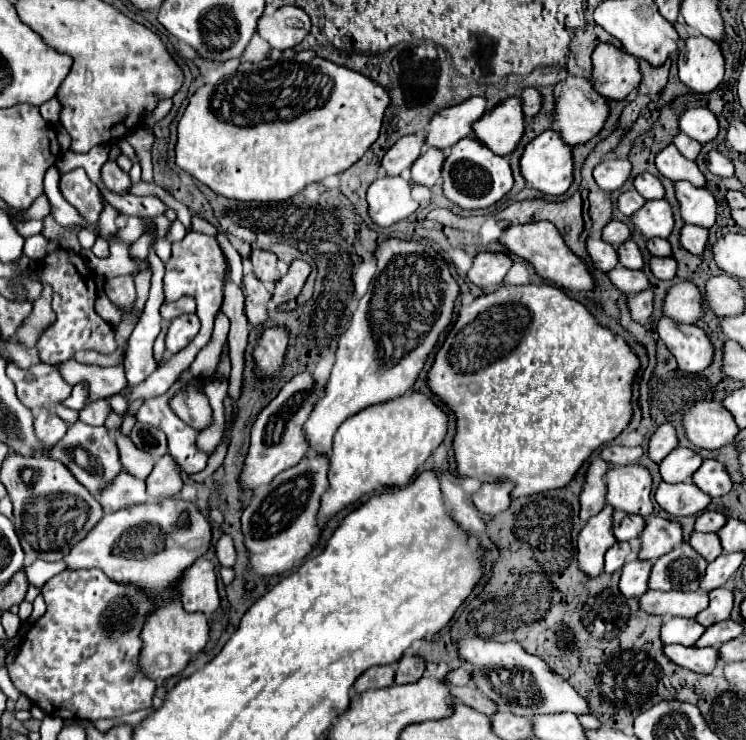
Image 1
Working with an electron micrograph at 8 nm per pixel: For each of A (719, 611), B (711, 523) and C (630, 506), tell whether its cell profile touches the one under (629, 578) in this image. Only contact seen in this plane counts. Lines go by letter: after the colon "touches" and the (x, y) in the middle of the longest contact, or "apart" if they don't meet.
A: apart
B: apart
C: apart

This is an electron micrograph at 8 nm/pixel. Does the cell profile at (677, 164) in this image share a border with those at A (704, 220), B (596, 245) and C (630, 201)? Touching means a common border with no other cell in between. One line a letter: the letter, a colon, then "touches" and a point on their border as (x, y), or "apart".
A: touches (690, 183)
B: apart
C: apart

